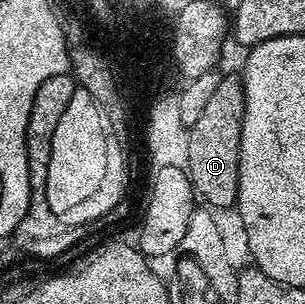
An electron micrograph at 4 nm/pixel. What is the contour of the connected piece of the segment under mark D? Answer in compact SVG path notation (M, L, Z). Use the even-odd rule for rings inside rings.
M229 76L212 93L199 120L188 127L187 173L193 193L206 207L232 207L239 188L239 160L241 159L241 129L245 111L245 88L240 77Z

